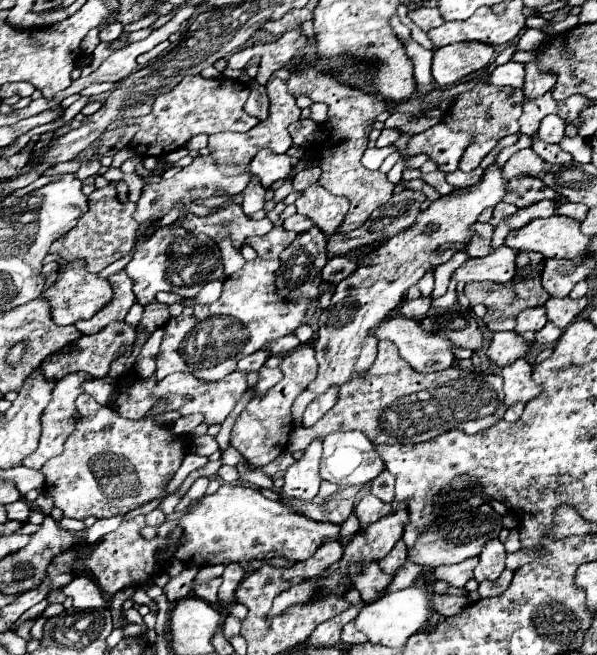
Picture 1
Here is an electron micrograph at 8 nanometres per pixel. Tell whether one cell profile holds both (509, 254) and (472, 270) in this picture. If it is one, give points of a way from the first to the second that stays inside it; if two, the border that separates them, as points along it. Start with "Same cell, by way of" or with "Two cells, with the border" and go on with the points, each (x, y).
Same cell, by way of (490, 263)

